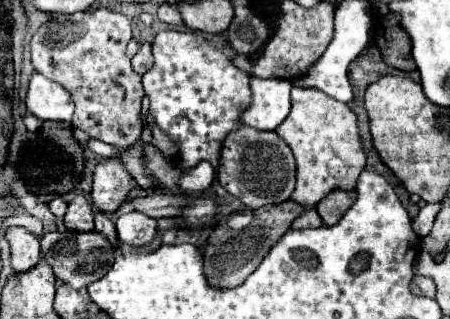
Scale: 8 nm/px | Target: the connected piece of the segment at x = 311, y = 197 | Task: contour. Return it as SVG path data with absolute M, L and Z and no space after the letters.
M292 87L292 109L276 133L286 141L296 159L296 189L292 199L300 205L316 205L336 189L350 191L366 167L366 155L358 133L356 113L318 89Z

